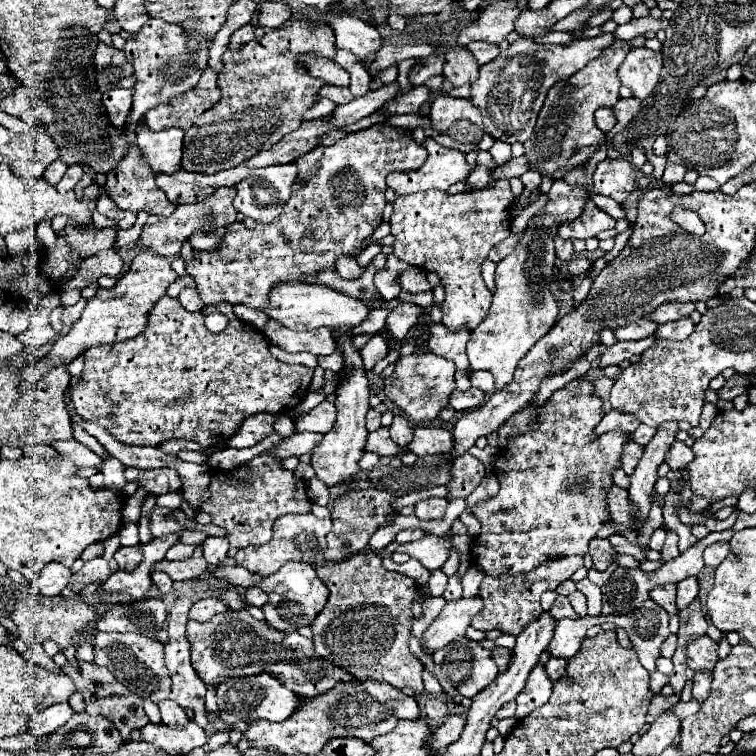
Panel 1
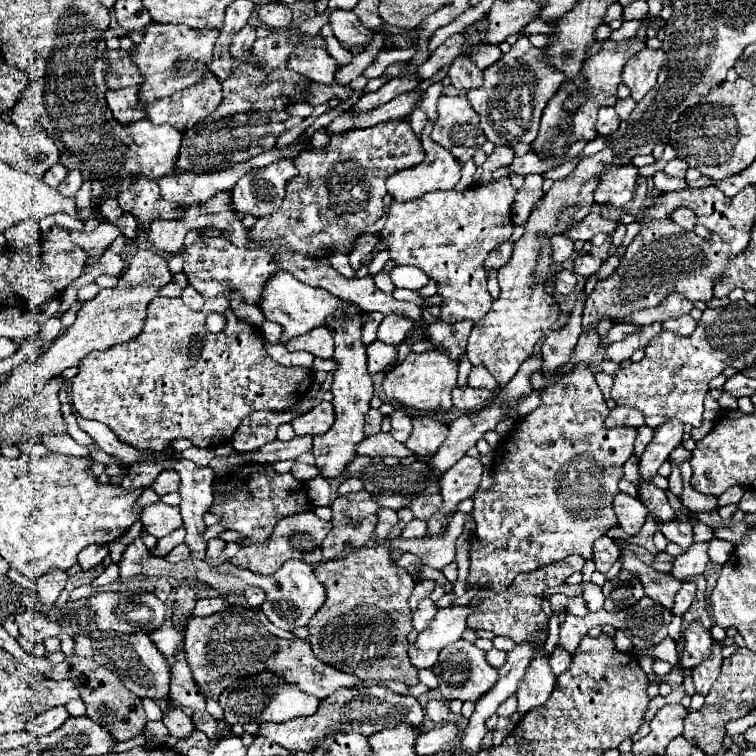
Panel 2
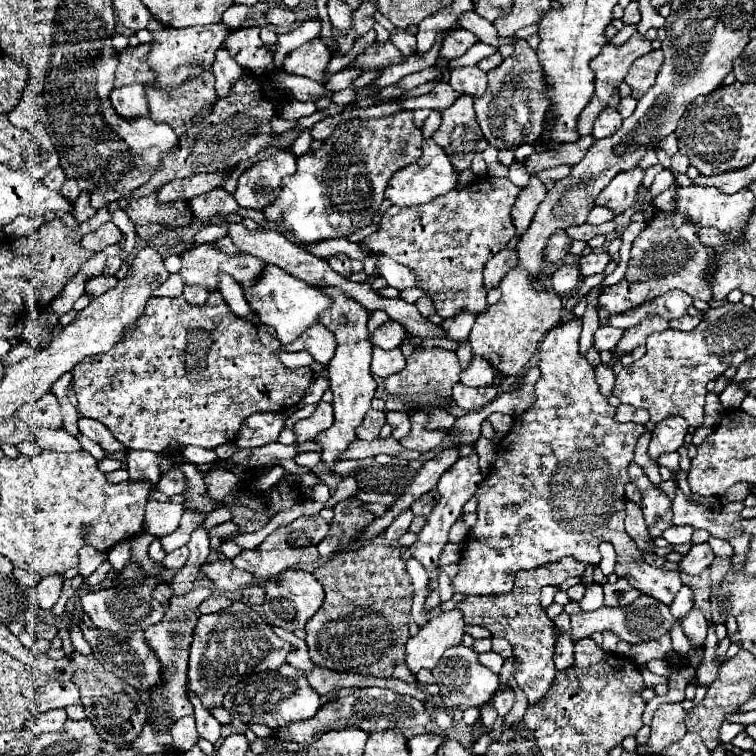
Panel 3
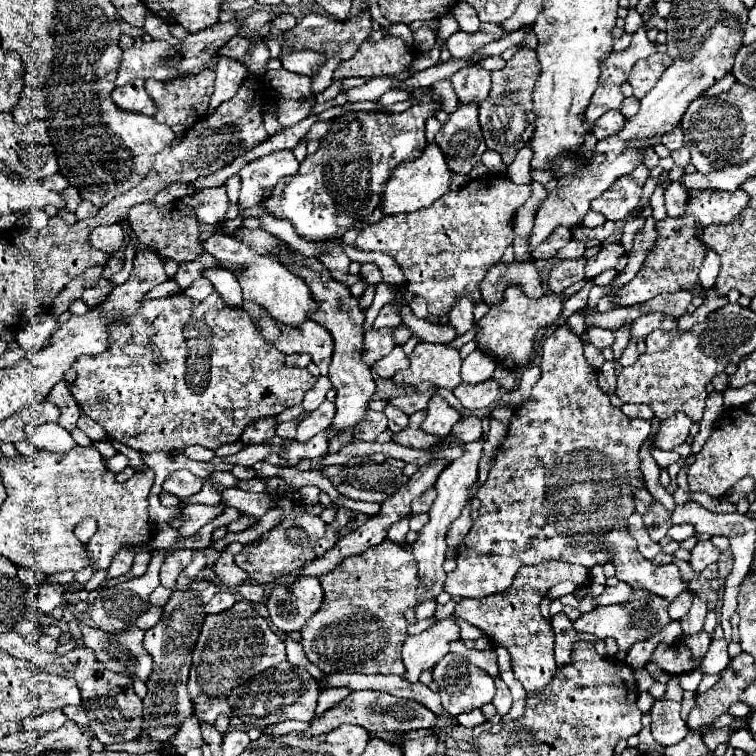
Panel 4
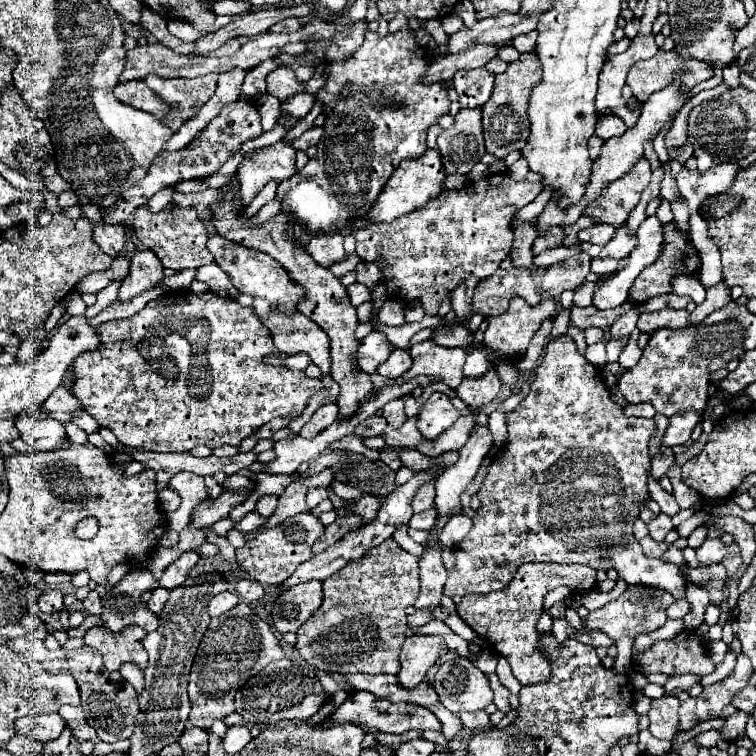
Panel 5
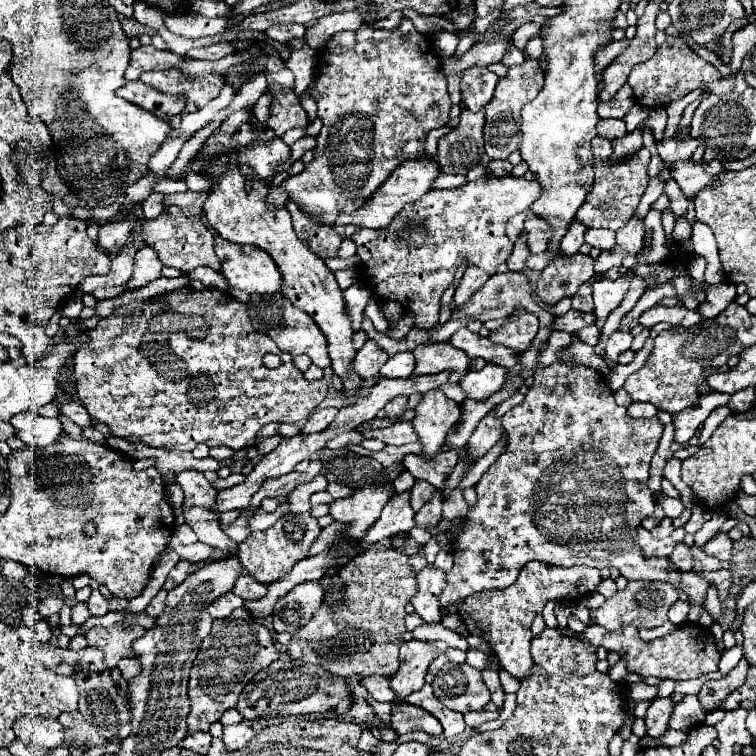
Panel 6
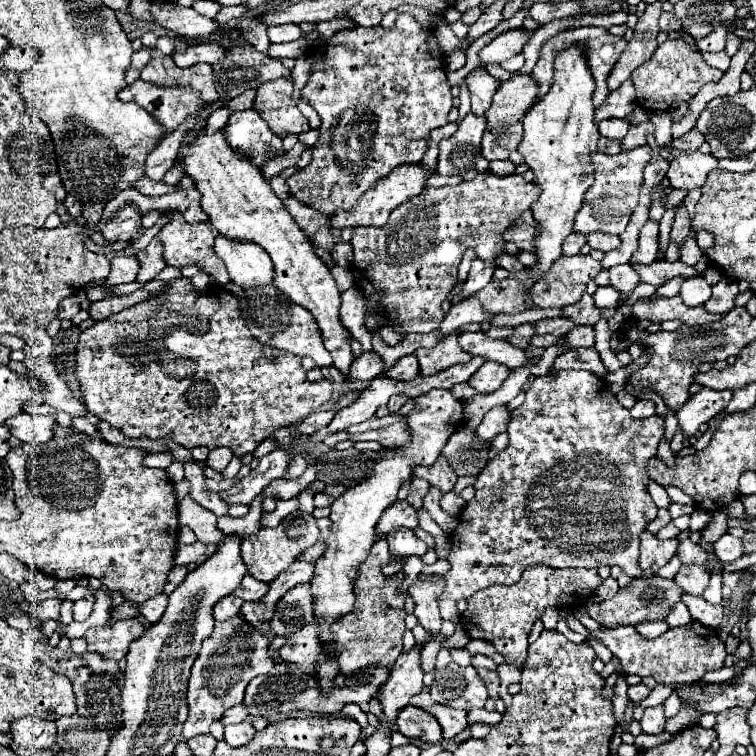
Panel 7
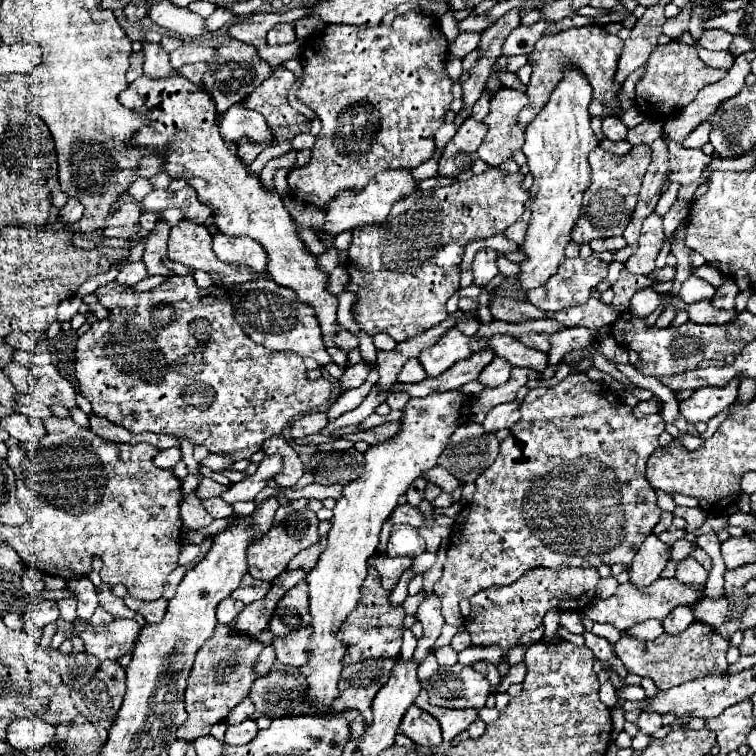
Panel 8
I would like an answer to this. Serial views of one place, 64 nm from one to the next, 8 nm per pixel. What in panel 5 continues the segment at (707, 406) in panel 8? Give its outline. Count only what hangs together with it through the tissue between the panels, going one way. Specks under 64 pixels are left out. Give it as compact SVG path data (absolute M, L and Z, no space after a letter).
M678 412L670 418L670 426L666 428L664 434L664 444L666 446L676 446L676 444L686 444L690 440L692 430L696 428L698 422L704 420L702 412Z

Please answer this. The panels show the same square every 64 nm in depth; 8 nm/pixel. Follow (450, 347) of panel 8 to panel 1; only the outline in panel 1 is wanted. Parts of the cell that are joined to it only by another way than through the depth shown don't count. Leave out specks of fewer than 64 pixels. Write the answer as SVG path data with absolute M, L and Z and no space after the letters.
M434 352L404 356L396 364L394 372L384 378L384 394L416 424L430 422L448 406L448 396L452 394L452 390L456 390L454 372L456 366L450 360L436 356Z

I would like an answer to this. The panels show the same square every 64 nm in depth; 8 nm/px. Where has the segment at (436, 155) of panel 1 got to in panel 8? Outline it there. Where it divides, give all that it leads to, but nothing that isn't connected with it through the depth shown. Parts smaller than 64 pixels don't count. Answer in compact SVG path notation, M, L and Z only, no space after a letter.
M396 170L396 172L382 172L380 176L374 176L360 192L340 192L340 196L336 196L332 202L328 202L328 206L324 208L326 212L326 222L324 222L324 232L322 234L330 234L330 236L338 236L346 230L354 230L360 224L374 224L374 222L384 222L392 204L396 200L400 200L400 196L406 196L410 192L414 192L418 188L418 184L414 182L410 172L404 170Z

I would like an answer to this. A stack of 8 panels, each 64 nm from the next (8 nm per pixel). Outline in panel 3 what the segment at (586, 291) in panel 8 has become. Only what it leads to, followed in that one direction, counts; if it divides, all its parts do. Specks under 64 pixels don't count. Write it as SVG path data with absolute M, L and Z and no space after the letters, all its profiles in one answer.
M572 262L572 264L562 264L554 274L552 274L552 288L564 296L568 292L572 292L580 282L580 270L578 270L578 264Z

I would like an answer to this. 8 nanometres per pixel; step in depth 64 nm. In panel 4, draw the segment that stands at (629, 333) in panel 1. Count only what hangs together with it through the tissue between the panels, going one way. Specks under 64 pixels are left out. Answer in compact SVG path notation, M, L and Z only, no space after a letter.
M588 328L588 342L598 346L598 348L612 346L614 332L612 330L604 330L604 328Z

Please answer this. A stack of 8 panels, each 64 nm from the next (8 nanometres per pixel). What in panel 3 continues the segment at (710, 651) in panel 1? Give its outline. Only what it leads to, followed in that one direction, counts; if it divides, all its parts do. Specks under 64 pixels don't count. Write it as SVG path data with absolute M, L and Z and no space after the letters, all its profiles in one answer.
M692 608L680 622L682 622L684 634L688 636L688 640L692 644L698 644L698 646L704 644L704 640L706 640L706 618L704 618L702 610Z

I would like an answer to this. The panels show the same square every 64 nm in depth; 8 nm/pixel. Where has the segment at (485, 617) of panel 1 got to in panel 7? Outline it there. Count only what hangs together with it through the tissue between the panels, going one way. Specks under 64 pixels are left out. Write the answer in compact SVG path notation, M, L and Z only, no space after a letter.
M532 566L524 570L522 578L512 586L490 586L474 596L468 598L468 610L462 614L462 624L468 630L470 638L486 640L490 642L498 654L506 656L512 664L522 666L528 656L528 634L534 622L542 616L542 612L548 606L556 608L570 608L570 606L582 606L590 596L594 596L594 590L600 586L602 578L598 576L598 570L586 570L586 568L548 568L548 566Z

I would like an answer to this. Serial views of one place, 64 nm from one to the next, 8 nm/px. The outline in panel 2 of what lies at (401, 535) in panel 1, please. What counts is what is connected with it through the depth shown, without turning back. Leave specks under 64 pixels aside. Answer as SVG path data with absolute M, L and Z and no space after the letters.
M414 518L414 520L404 528L402 538L422 538L424 534L426 534L426 522Z

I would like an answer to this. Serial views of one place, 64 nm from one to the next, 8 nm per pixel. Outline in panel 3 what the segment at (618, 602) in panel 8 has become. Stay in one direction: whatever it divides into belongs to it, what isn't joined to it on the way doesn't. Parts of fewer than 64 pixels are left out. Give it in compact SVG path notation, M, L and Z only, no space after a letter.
M640 594L638 600L634 600L632 604L624 606L624 608L608 608L602 606L598 610L592 612L580 612L572 618L572 638L580 640L586 636L592 636L594 632L614 632L620 640L628 642L628 644L640 644L640 642L648 642L648 640L656 640L660 638L664 632L668 632L674 624L674 616L670 614L670 608L666 604L660 604L660 600L652 600L652 596L644 596Z

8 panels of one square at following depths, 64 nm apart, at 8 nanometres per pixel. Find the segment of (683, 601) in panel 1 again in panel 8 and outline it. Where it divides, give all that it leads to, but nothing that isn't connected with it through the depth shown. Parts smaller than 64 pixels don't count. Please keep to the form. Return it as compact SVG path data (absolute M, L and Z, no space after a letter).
M678 606L670 612L670 616L666 616L666 620L662 622L664 624L664 632L666 634L680 634L684 632L690 624L694 622L694 614L688 606Z

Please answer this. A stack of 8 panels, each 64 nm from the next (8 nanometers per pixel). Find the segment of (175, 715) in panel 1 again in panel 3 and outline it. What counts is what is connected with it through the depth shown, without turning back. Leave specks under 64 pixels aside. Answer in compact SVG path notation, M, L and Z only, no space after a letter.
M184 716L178 722L174 722L170 728L170 734L174 738L174 748L178 752L188 752L200 740L200 734L196 730L192 716Z

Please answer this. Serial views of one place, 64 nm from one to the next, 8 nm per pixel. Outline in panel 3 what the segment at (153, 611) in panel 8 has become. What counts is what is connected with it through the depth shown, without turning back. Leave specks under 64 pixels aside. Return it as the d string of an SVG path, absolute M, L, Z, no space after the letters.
M160 582L160 584L154 588L154 592L152 592L152 598L158 600L160 604L168 604L170 596L172 596L172 588L170 588L170 584L162 584L162 582Z

